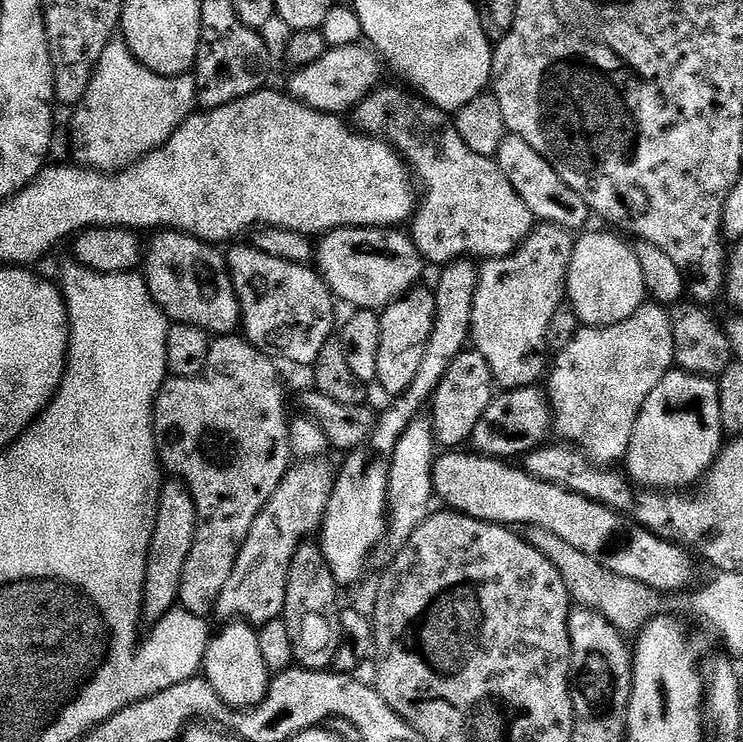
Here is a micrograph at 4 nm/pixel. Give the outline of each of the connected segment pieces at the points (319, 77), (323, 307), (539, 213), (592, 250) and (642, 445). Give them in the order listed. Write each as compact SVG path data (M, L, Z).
M363 43L344 45L341 48L329 47L317 61L297 67L292 72L294 74L287 91L295 100L301 100L314 110L344 114L347 108L355 109L371 92L376 91L381 83L380 68L382 69L382 61L379 55Z
M236 242L226 252L226 267L232 284L236 287L236 297L240 300L242 332L257 350L277 361L289 360L292 364L315 365L320 359L322 350L333 339L332 323L336 320L337 301L320 277L319 271L313 270L308 264L295 264L282 258L274 258L251 243Z
M505 135L494 159L502 170L502 174L506 174L510 186L514 186L514 190L518 190L518 198L522 198L522 202L526 202L526 206L537 221L556 224L560 228L569 230L585 227L583 224L587 222L588 216L590 217L588 203L574 190L570 190L570 186L566 186L566 182L562 182L562 178L556 173L554 166L550 166L550 162L546 162L546 158L542 158L542 154L535 152L530 146L530 142L526 142L520 136Z
M588 232L584 237L577 239L572 245L572 257L568 263L568 282L566 285L566 300L579 323L585 328L605 328L614 326L624 320L624 310L621 310L622 296L648 296L646 278L642 272L642 266L636 257L635 247L627 239L619 235L611 236L608 232Z
M679 370L666 373L640 407L634 434L630 438L628 454L622 461L623 467L628 467L626 476L633 485L641 484L640 488L644 490L691 489L707 477L708 469L720 455L720 449L726 440L719 408L720 385L712 378L697 376L692 380L693 376L695 375Z

